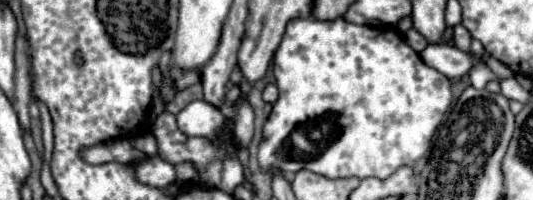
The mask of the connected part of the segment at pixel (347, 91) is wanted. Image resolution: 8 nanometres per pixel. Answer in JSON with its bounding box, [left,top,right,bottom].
[257,17,451,179]

